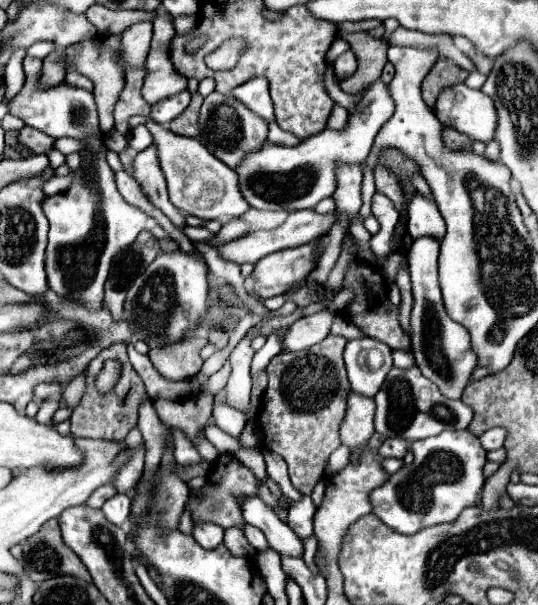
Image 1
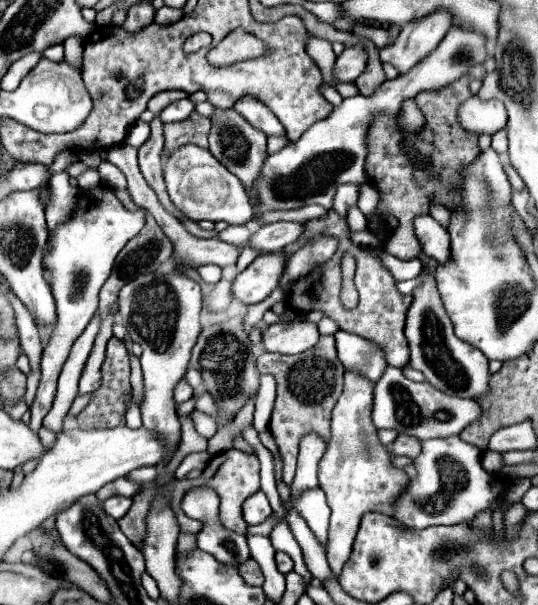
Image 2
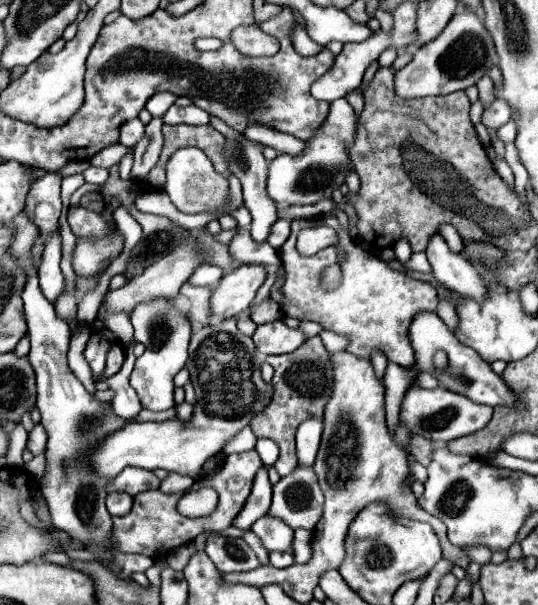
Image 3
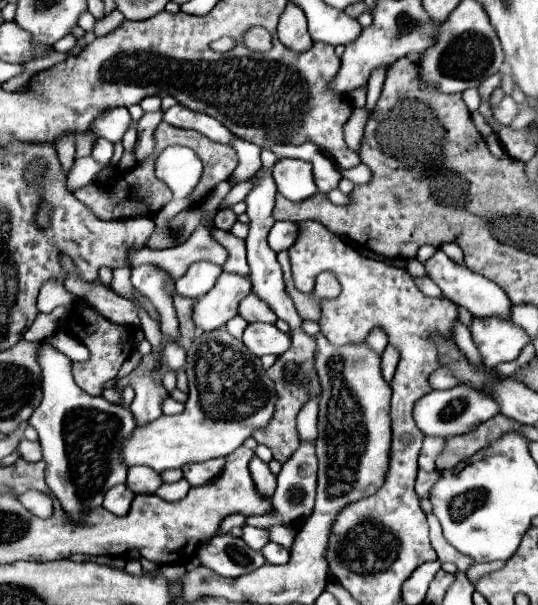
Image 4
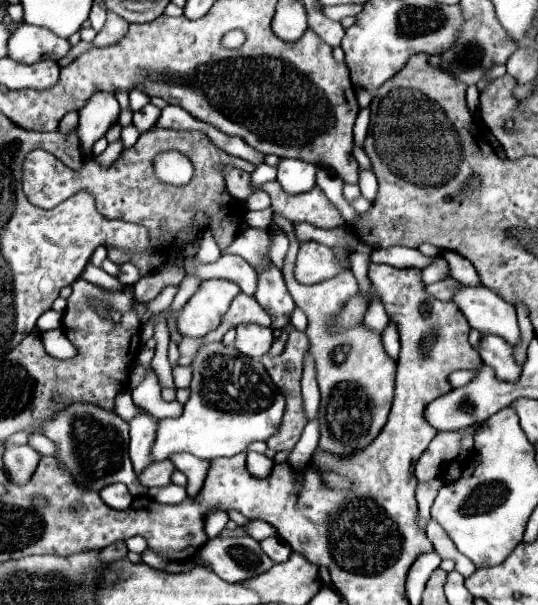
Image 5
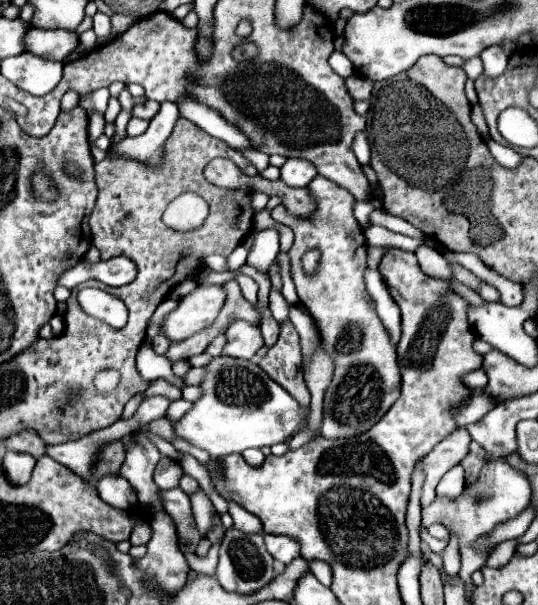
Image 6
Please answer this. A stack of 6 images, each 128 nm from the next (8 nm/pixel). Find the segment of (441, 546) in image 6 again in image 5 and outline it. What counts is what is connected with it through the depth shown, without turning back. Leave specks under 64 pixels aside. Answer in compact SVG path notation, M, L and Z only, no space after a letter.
M440 478L428 482L428 484L418 484L418 490L416 490L416 500L418 500L418 526L420 528L426 528L428 526L428 520L430 520L430 506L432 506L432 500L436 498L436 492L440 490L444 482Z

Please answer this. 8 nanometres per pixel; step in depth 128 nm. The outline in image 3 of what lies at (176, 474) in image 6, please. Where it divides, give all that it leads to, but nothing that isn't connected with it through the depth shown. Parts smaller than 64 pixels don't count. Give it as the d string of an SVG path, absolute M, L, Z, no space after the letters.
M124 468L120 476L112 480L108 486L108 492L128 492L130 496L136 496L146 490L156 490L160 486L160 480L154 472L144 468Z

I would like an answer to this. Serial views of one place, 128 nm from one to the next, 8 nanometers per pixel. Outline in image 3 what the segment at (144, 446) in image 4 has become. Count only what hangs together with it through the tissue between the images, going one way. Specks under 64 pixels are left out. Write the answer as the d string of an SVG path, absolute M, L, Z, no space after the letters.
M234 318L222 320L216 326L204 326L192 334L186 368L190 370L190 382L196 390L192 418L188 422L172 418L124 426L120 432L108 436L108 440L102 440L92 454L96 474L114 478L126 466L136 466L144 470L164 468L196 478L204 462L220 454L222 448L250 424L254 414L262 414L268 408L268 384L260 376L258 352L252 338L238 332Z

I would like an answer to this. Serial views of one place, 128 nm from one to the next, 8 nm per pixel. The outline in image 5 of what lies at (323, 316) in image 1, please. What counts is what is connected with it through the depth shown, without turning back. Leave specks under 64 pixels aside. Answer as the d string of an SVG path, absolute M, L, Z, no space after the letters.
M238 324L236 326L236 340L234 348L250 358L264 356L274 342L274 334L270 328L256 326L256 324Z

